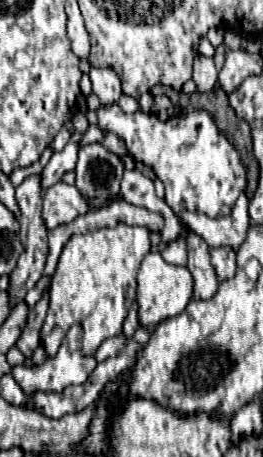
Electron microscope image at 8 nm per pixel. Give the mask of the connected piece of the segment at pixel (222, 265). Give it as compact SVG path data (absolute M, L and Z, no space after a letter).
M217 247L211 251L211 263L217 271L219 281L235 275L235 251L231 247Z

